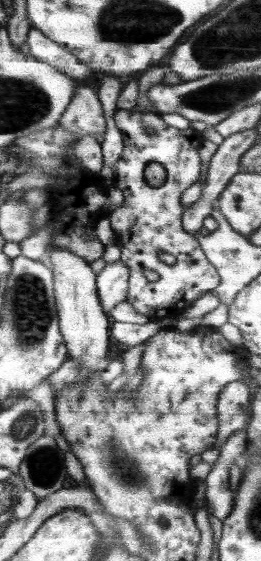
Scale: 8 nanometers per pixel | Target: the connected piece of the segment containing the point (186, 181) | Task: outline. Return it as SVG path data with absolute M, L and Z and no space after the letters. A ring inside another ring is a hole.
M118 110L115 112L113 120L122 134L124 144L121 158L115 162L116 175L113 185L121 190L125 199L117 207L117 211L110 216L110 223L117 236L117 243L120 244L121 262L128 264L129 272L131 272L125 301L131 304L131 308L136 310L137 314L143 314L149 321L169 320L169 318L179 315L179 311L187 309L195 300L201 298L207 291L213 290L220 283L220 276L217 274L216 268L206 259L198 240L182 227L184 209L181 205L181 196L191 184L199 180L199 148L205 139L199 131L195 131L191 127L179 130L169 126L160 114L147 110L131 110L131 112L130 110ZM151 162L161 164L166 170L166 180L159 188L151 188L145 181L144 170ZM159 252L172 254L176 258L176 263L174 265L163 263L158 257ZM145 269L154 270L160 279L149 281L143 273Z

